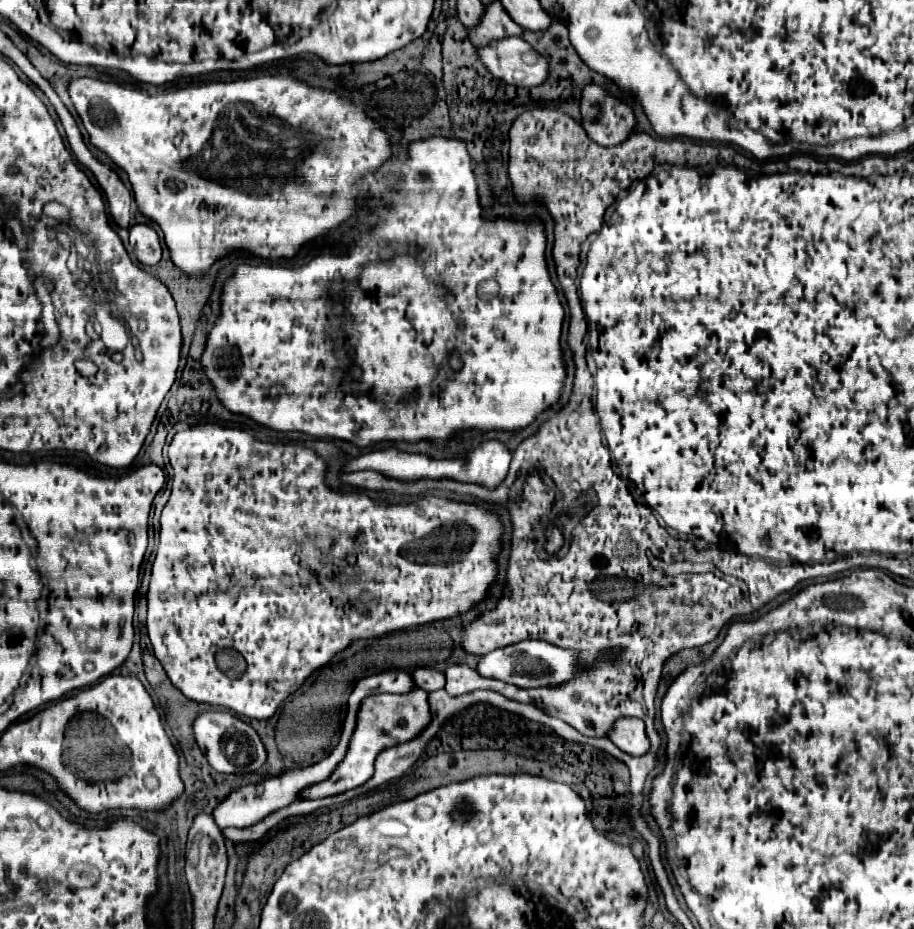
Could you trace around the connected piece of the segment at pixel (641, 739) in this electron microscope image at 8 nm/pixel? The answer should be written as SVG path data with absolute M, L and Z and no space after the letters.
M626 716L626 718L618 718L612 728L608 730L608 738L624 752L632 754L632 756L642 756L650 742L646 738L644 732L644 722L636 716Z

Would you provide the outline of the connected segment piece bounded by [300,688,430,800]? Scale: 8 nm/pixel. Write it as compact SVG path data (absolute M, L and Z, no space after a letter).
M414 688L406 694L372 694L372 696L366 696L360 704L360 710L356 716L356 728L354 728L354 734L350 738L348 752L346 752L344 760L334 768L334 772L326 780L310 784L304 790L300 790L300 798L302 800L324 798L324 796L332 796L332 794L338 794L338 792L344 792L344 790L350 790L350 788L364 784L374 772L374 756L388 746L408 742L408 740L412 740L412 736L418 736L420 730L426 728L428 720L430 720L428 694L420 688Z

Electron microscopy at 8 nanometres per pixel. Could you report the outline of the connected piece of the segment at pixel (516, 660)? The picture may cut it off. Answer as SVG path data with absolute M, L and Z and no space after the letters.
M524 640L518 644L508 644L504 648L492 650L482 654L476 664L476 672L486 678L494 678L500 682L508 682L520 688L540 688L540 686L554 686L570 680L576 670L576 652L568 652L556 648L552 644L544 644L540 640Z

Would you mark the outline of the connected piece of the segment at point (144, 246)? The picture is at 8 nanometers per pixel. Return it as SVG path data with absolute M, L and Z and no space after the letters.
M134 224L130 228L130 254L136 258L140 264L158 264L162 256L160 248L160 238L156 230L148 224Z

